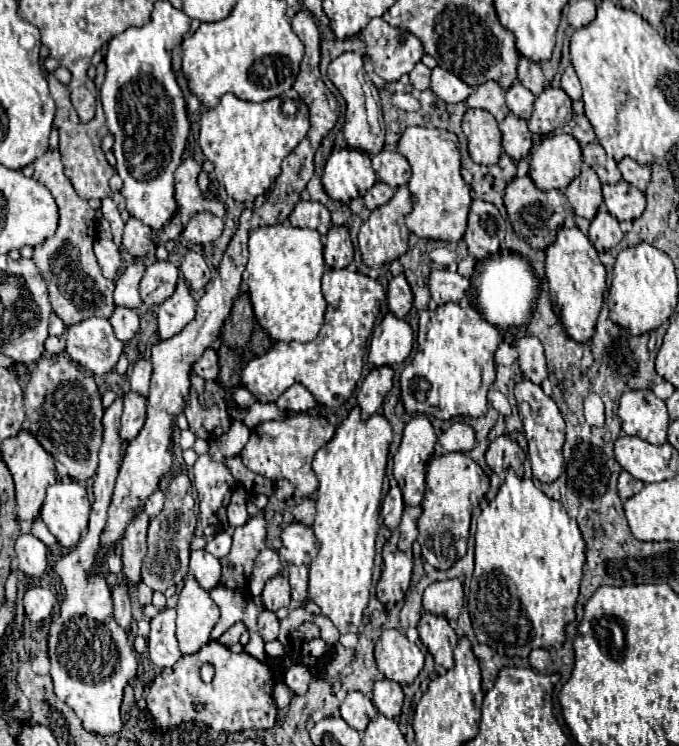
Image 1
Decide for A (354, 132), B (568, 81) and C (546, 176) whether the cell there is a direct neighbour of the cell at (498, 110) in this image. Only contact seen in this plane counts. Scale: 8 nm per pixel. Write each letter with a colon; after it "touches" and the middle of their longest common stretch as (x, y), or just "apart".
A: apart
B: apart
C: apart

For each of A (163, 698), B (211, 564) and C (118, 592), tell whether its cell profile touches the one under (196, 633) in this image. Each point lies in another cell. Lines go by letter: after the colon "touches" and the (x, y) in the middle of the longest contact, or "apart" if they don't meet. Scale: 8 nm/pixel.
A: touches (199, 649)
B: touches (199, 583)
C: apart

